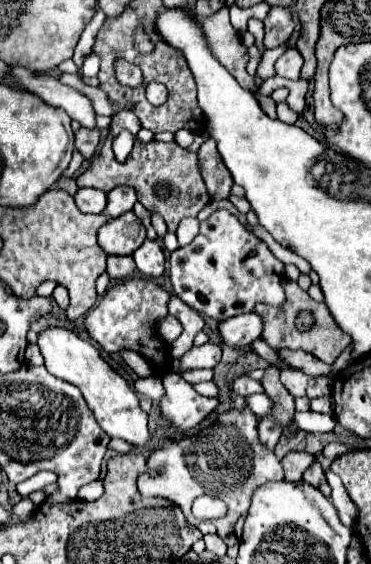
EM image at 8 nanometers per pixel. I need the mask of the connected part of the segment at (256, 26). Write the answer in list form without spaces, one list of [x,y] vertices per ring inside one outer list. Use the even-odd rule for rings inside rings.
[[[251,17],[249,19],[249,31],[255,35],[255,45],[259,47],[259,51],[265,51],[265,47],[263,47],[263,23],[259,21],[259,19],[255,19],[255,17]]]

